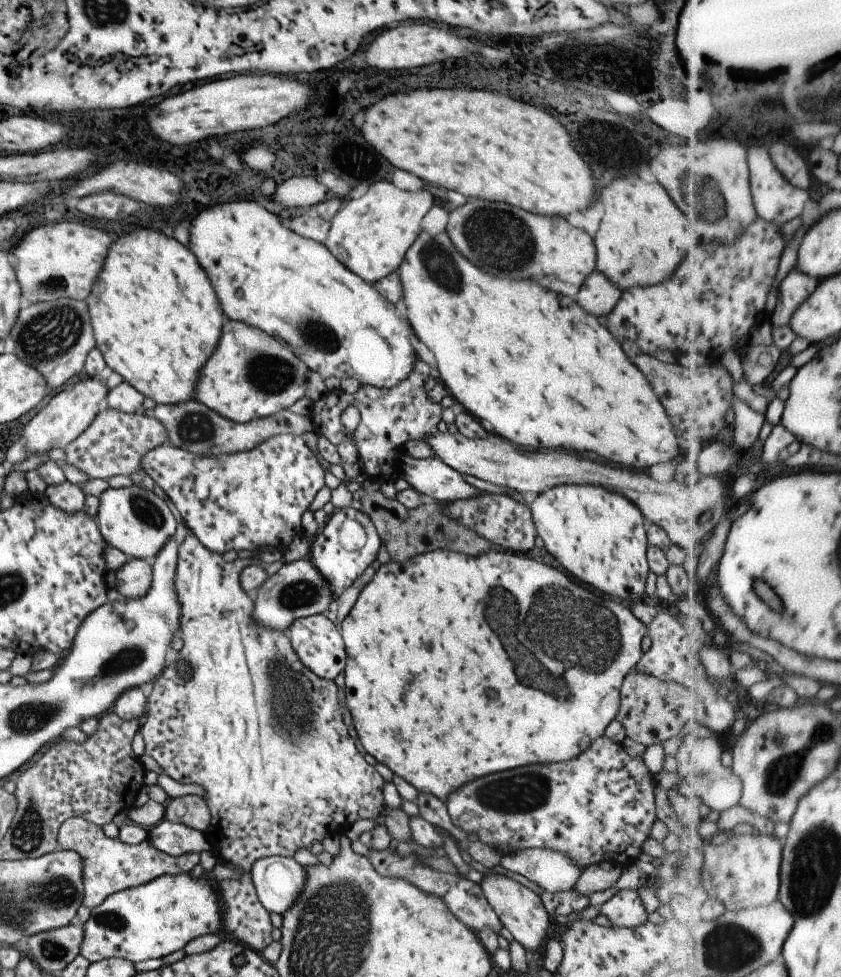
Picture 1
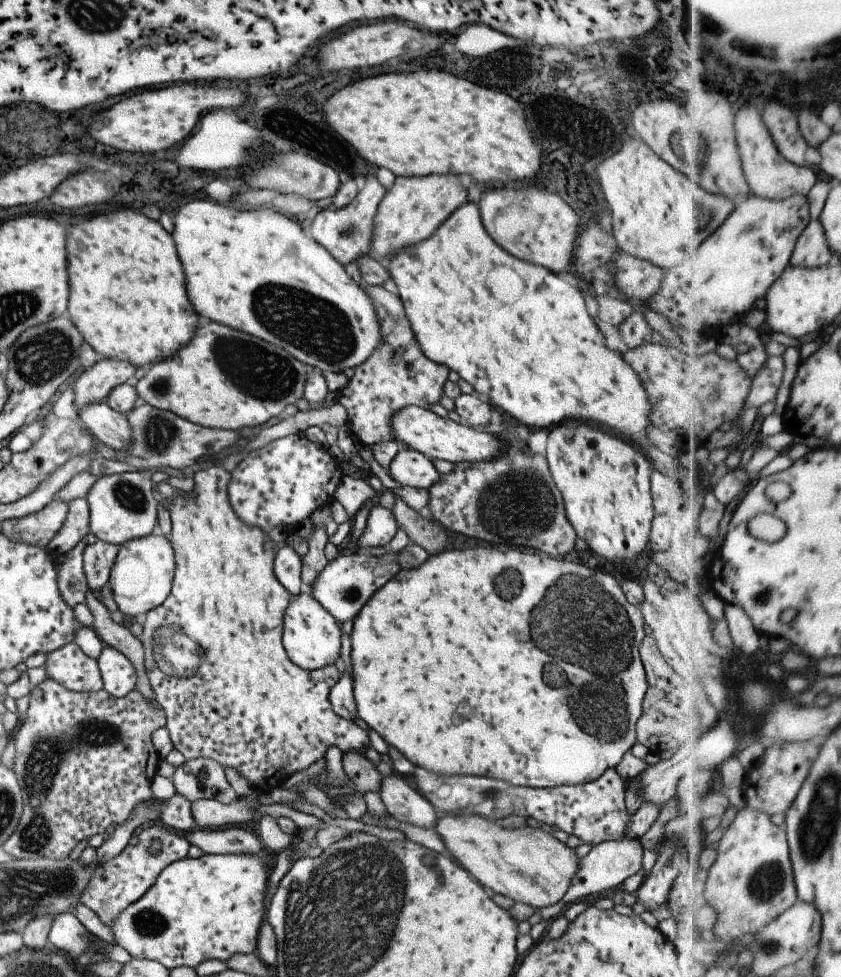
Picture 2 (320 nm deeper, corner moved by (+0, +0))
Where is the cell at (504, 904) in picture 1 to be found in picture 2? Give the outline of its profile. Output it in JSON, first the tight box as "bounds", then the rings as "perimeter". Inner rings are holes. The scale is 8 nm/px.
{"bounds":[433,813,580,910],"perimeter":[[[447,813],[437,816],[433,830],[443,843],[445,854],[490,894],[502,894],[536,910],[559,902],[578,871],[580,859],[573,849],[537,824],[529,822],[520,828],[505,828],[500,823],[499,819],[479,815]]]}

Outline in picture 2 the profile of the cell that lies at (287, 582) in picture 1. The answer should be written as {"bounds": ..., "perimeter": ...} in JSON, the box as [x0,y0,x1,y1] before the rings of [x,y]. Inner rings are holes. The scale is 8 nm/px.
{"bounds":[306,551,399,622],"perimeter":[[[390,551],[381,557],[368,552],[345,554],[341,552],[337,558],[327,561],[315,582],[306,590],[335,620],[343,622],[351,620],[358,610],[371,598],[371,595],[399,572],[396,555]]]}

